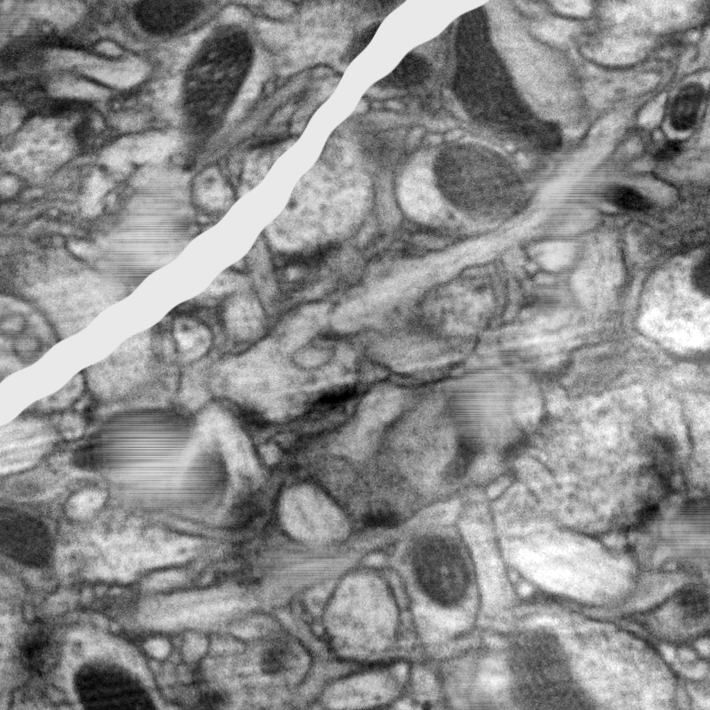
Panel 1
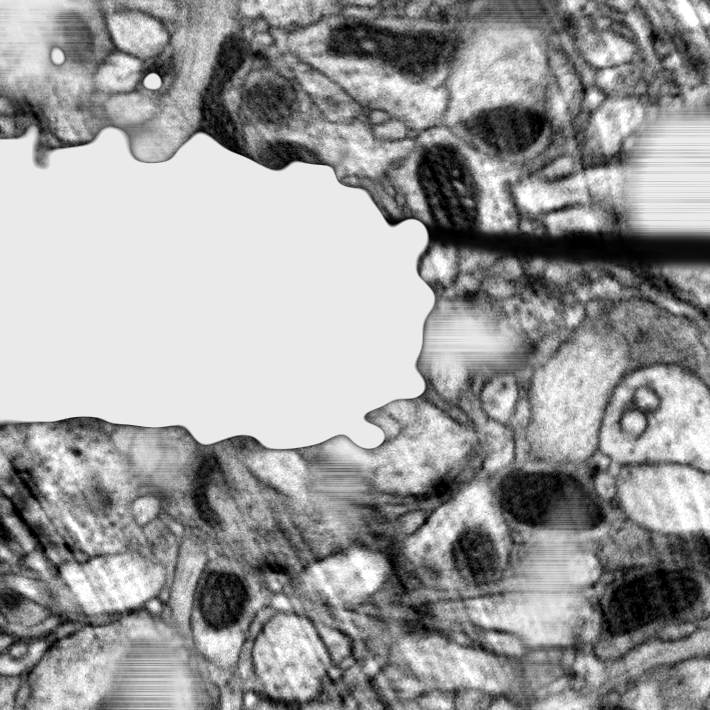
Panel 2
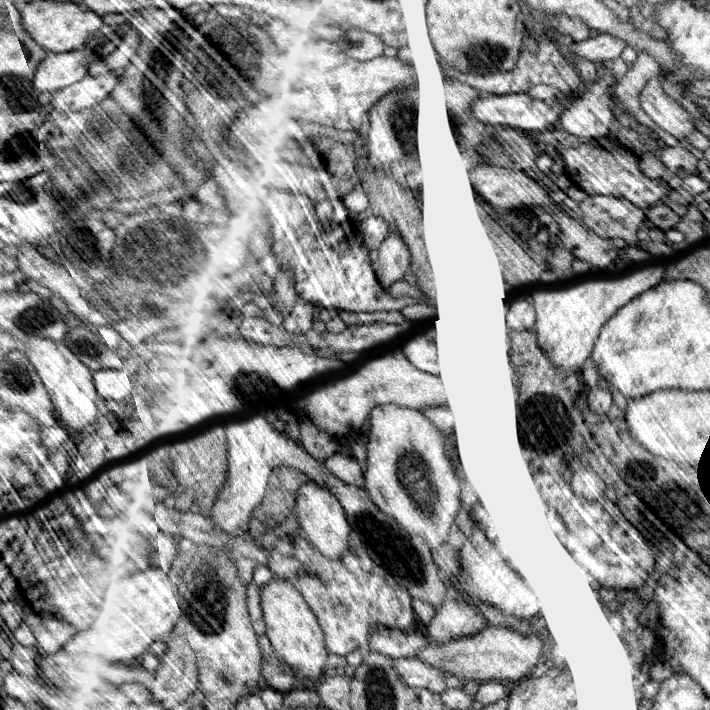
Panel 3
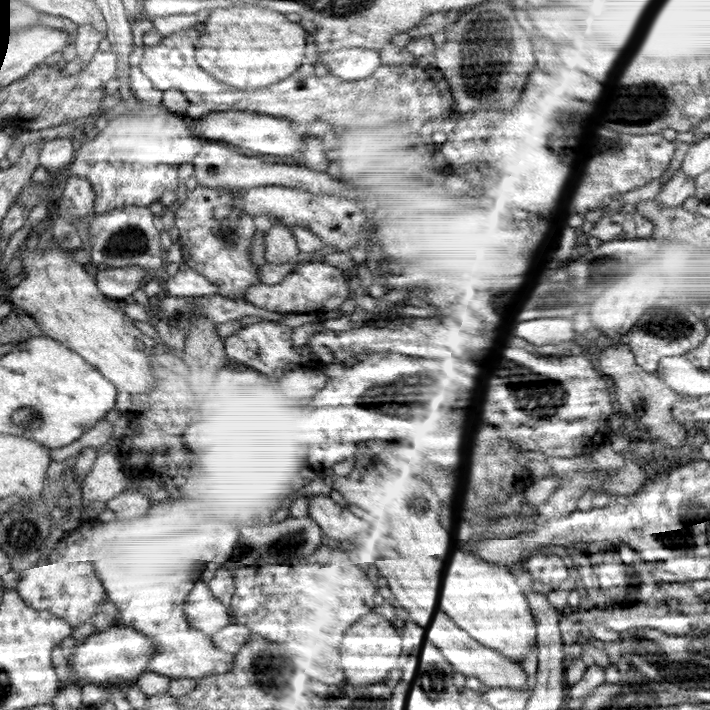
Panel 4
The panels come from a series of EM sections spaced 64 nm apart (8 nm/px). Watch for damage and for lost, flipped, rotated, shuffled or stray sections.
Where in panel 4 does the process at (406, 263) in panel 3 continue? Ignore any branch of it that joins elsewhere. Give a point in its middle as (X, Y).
(280, 247)

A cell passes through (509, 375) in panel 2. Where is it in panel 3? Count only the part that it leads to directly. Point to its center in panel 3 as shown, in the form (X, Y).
(422, 353)

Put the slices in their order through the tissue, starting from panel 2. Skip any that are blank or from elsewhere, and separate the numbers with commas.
2, 1, 3, 4

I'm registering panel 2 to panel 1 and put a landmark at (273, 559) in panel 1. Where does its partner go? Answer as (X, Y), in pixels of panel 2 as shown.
(390, 613)

